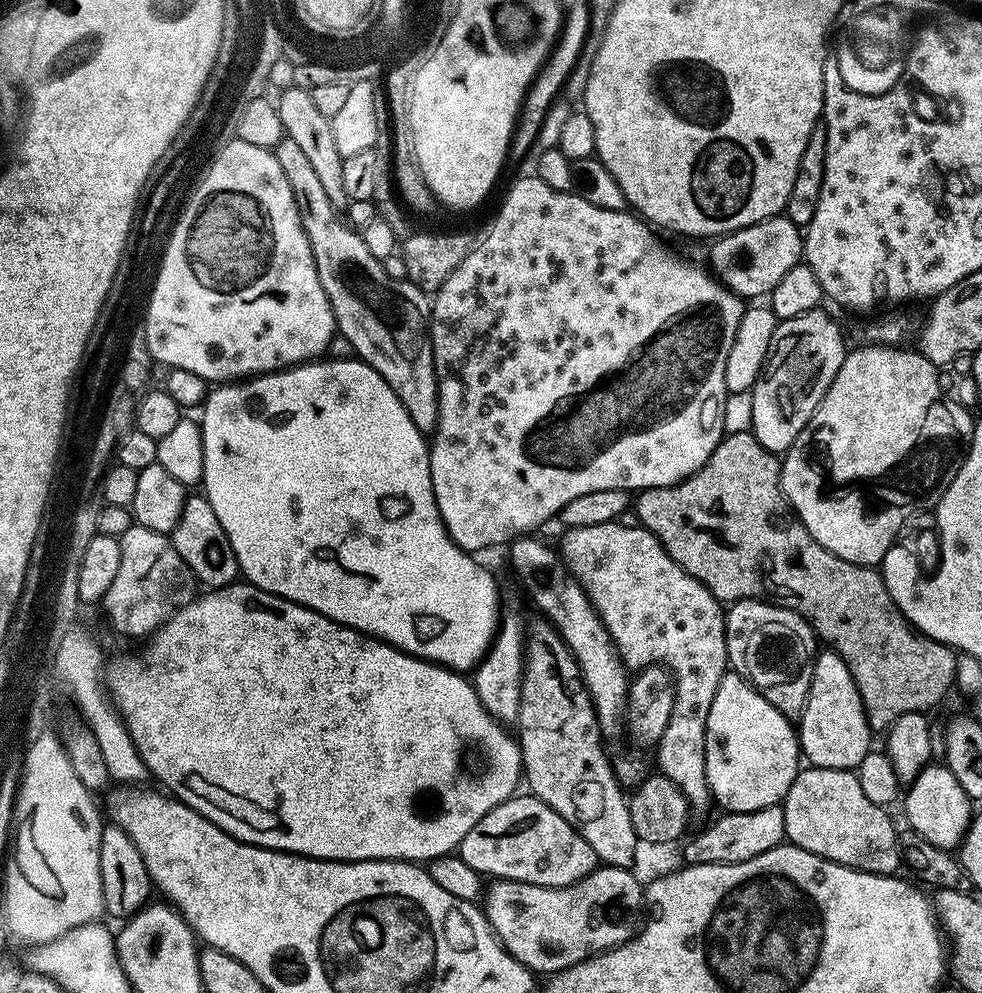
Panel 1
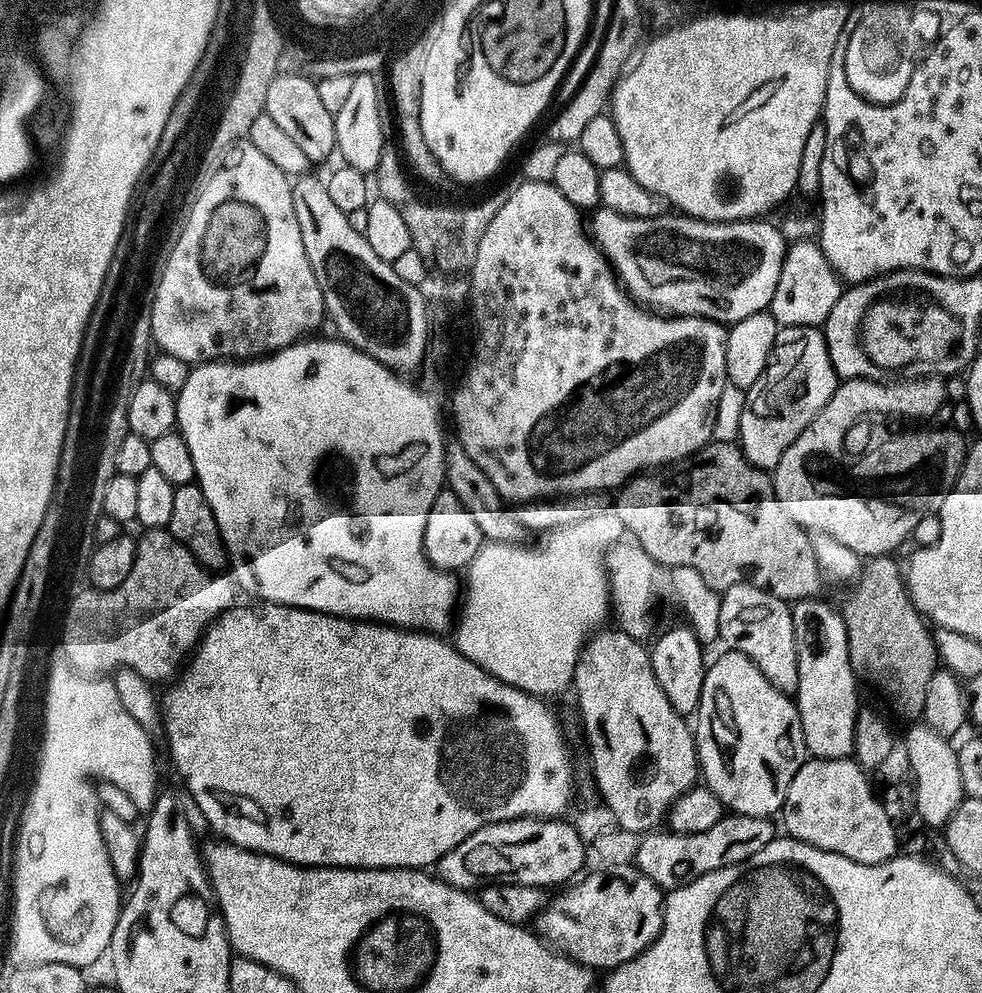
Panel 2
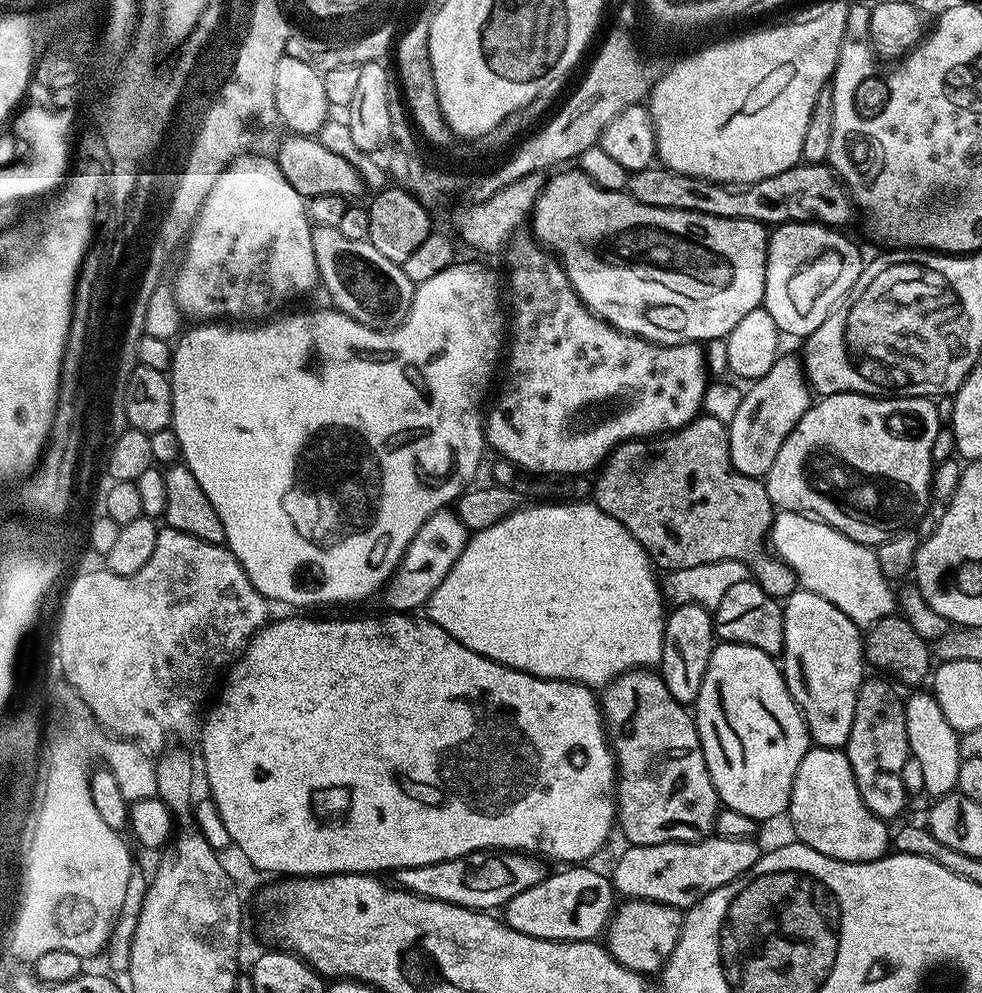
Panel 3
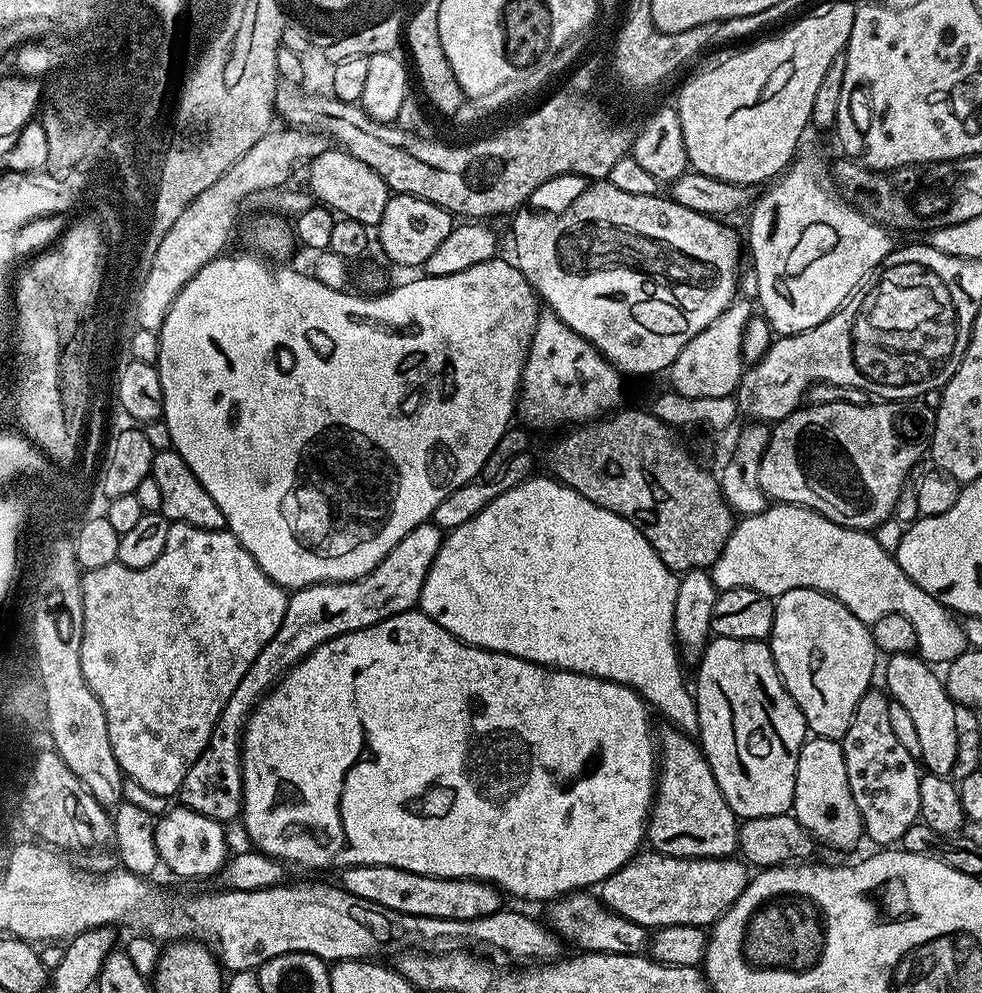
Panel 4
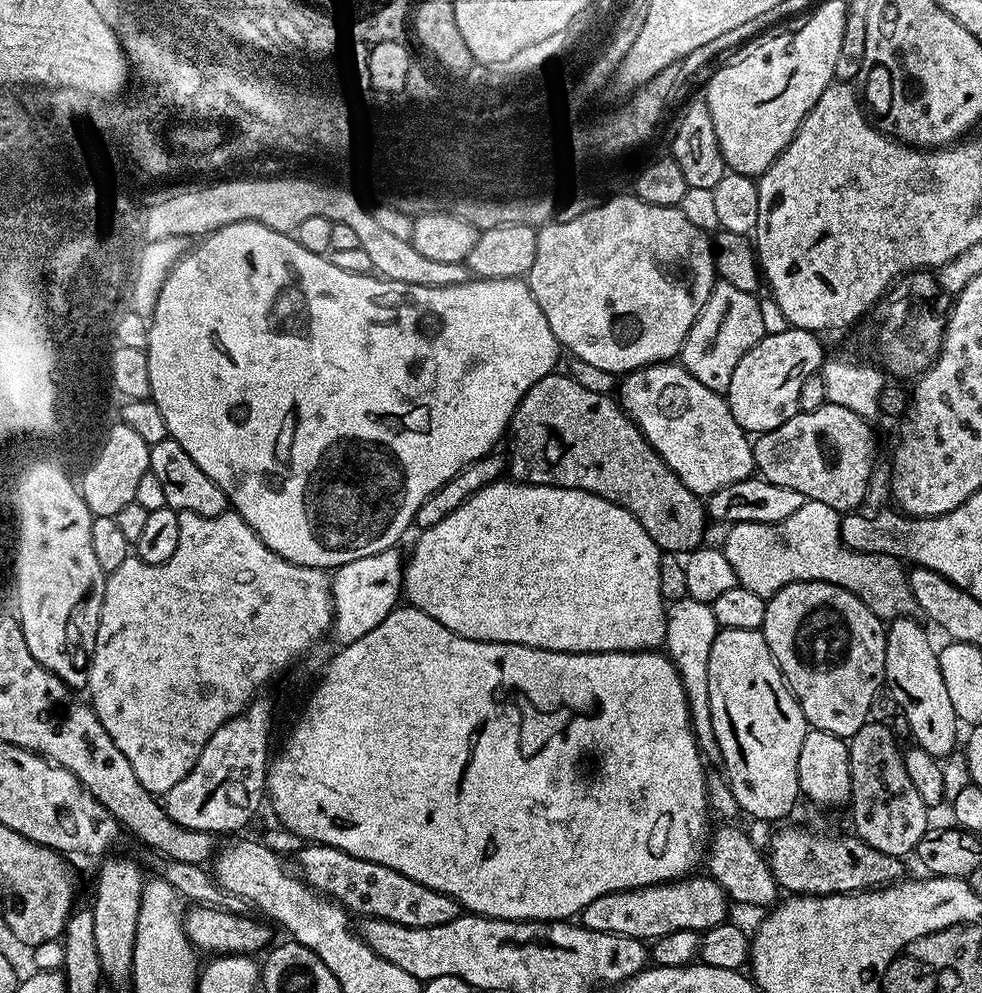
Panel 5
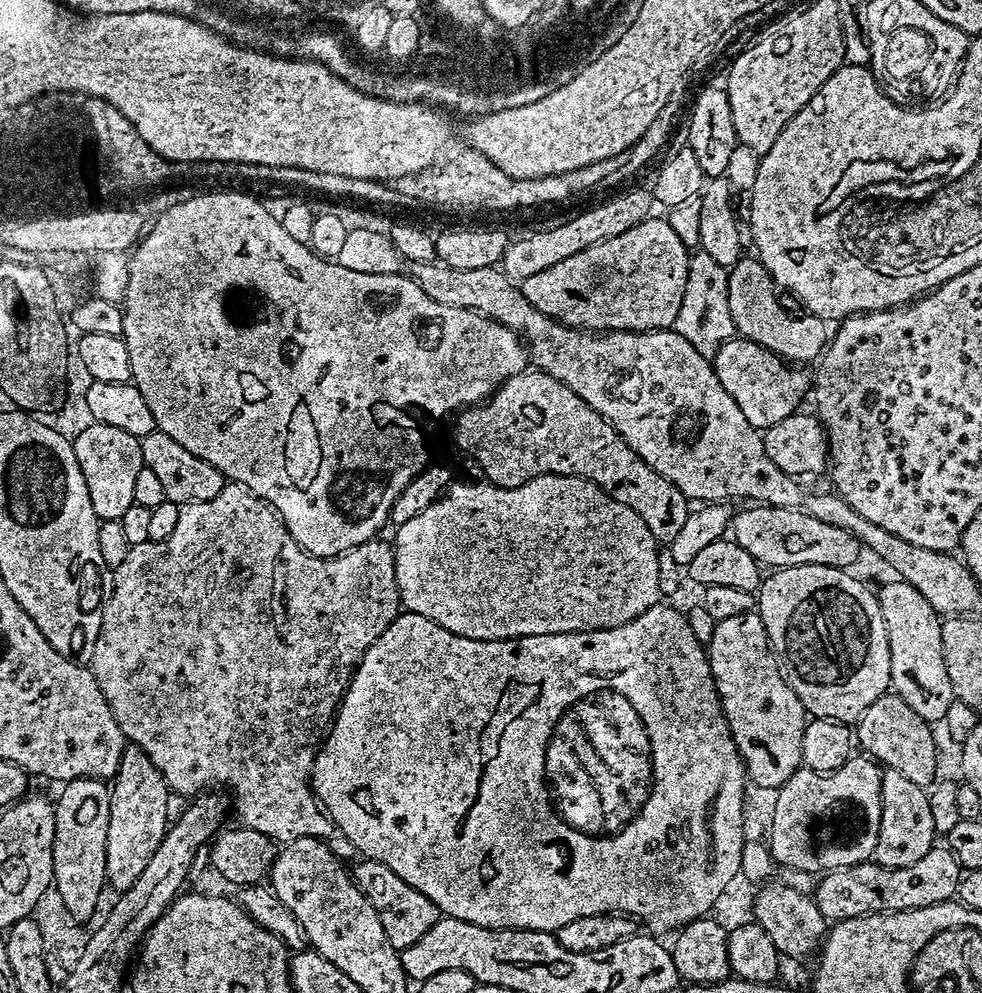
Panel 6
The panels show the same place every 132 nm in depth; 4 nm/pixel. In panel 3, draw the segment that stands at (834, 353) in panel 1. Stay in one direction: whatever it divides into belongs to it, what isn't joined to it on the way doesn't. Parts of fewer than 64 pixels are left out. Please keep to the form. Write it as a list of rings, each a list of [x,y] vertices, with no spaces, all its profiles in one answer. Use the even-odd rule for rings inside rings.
[[[785,354],[778,355],[769,372],[759,380],[751,381],[749,388],[752,389],[744,392],[738,414],[734,414],[728,423],[730,458],[742,474],[764,478],[770,466],[774,466],[774,458],[778,458],[778,450],[782,450],[782,442],[786,442],[790,430],[794,430],[802,414],[812,407],[814,396],[804,374],[803,363],[797,357],[795,360]]]

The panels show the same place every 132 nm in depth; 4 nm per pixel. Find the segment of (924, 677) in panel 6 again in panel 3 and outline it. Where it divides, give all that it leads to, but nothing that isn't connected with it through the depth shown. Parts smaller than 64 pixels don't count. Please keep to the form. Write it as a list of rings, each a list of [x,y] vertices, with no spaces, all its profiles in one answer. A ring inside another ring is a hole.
[[[931,691],[913,692],[916,693],[910,698],[907,697],[904,705],[908,750],[914,758],[918,758],[923,771],[924,792],[932,798],[945,796],[955,789],[958,782],[958,766],[962,759],[959,750],[960,736],[954,726],[946,722],[946,714],[942,714],[942,706],[938,706]]]

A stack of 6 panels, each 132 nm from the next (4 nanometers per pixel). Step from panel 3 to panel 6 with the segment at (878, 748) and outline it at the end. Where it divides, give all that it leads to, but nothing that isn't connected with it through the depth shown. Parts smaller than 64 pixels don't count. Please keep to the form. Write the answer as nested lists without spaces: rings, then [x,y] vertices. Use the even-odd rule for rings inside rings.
[[[892,769],[881,773],[880,797],[883,802],[882,818],[875,844],[873,861],[887,868],[913,865],[935,845],[936,830],[927,791]]]

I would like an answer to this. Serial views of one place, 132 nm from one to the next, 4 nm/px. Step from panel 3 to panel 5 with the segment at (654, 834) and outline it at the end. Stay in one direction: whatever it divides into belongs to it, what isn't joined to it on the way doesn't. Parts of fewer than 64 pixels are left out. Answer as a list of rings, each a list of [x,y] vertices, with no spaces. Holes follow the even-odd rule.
[[[724,822],[719,826],[721,828],[717,832],[715,829],[710,836],[712,857],[709,858],[708,864],[712,867],[711,875],[735,903],[737,900],[740,904],[753,904],[756,908],[764,908],[763,910],[771,909],[777,903],[782,889],[770,870],[765,853],[761,849],[759,852],[755,842],[742,829],[736,828],[740,826],[735,823]]]

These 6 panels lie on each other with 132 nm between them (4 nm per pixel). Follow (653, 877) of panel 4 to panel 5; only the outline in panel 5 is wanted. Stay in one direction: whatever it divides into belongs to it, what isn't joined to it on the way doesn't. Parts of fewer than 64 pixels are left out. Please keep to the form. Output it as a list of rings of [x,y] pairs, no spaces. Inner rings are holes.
[[[689,874],[678,880],[667,880],[664,884],[651,884],[594,898],[590,906],[578,913],[579,923],[590,930],[622,934],[645,942],[655,941],[656,937],[674,930],[694,930],[703,934],[729,919],[730,897],[711,875],[696,875]]]

